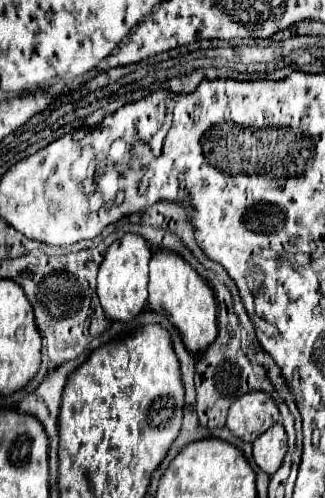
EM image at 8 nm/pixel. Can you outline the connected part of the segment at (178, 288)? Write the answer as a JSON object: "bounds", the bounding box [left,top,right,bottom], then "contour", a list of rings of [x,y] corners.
{"bounds":[148,250,218,354],"contour":[[[160,250],[152,256],[150,282],[148,282],[148,304],[154,312],[164,314],[174,324],[174,328],[178,328],[186,348],[192,354],[204,352],[218,336],[218,322],[216,322],[218,308],[216,308],[212,288],[176,252]]]}

